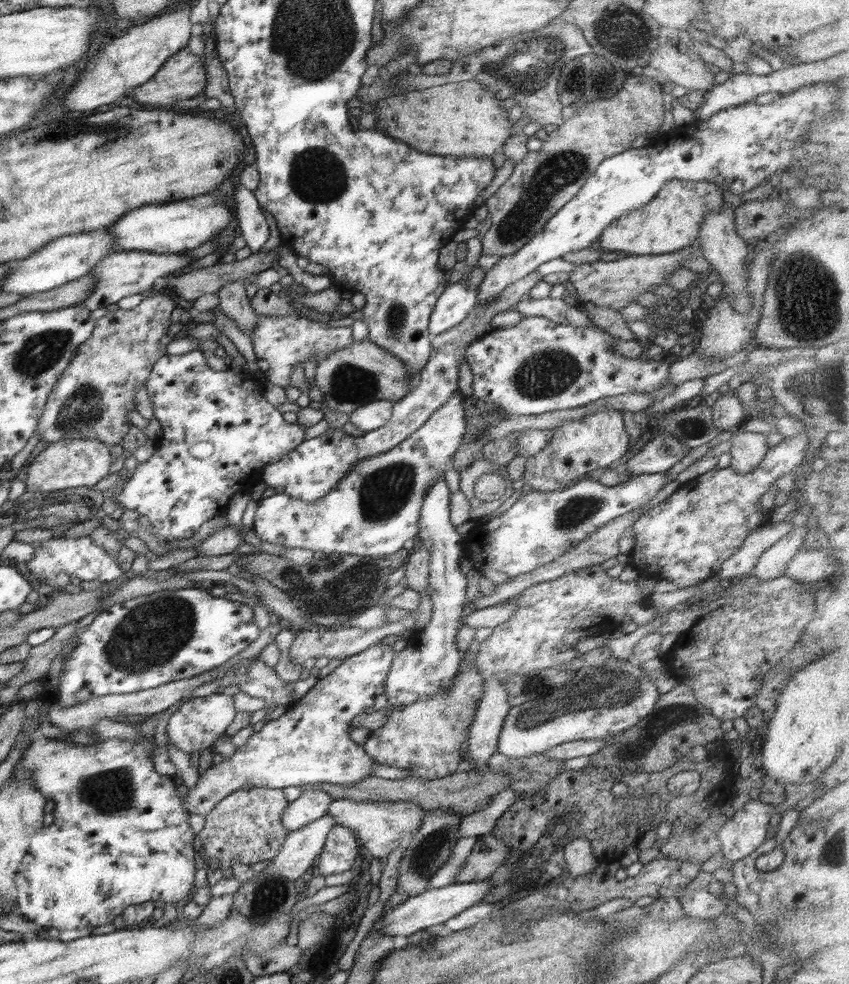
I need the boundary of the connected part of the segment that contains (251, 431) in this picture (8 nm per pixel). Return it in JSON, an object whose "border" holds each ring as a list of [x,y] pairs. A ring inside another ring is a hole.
{"border":[[[192,351],[184,355],[166,354],[154,364],[145,385],[147,386],[148,396],[152,401],[154,416],[162,425],[163,435],[156,438],[157,449],[154,455],[147,461],[138,464],[132,477],[126,482],[120,494],[118,494],[117,500],[124,507],[128,508],[128,510],[135,510],[139,512],[140,515],[146,516],[152,523],[152,526],[154,526],[152,534],[154,534],[160,542],[177,542],[181,538],[194,536],[204,522],[208,522],[208,520],[212,520],[214,516],[224,513],[228,501],[234,495],[247,494],[254,482],[259,480],[261,469],[264,468],[272,458],[282,456],[282,454],[287,455],[305,441],[307,427],[298,423],[286,422],[282,417],[283,414],[264,397],[264,384],[266,384],[266,381],[261,382],[256,378],[254,373],[250,371],[245,371],[237,375],[232,372],[232,369],[229,367],[226,371],[213,370],[206,363],[202,351]]]}

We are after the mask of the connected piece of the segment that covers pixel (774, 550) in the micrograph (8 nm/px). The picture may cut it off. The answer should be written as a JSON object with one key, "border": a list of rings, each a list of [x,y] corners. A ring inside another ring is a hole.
{"border":[[[807,523],[802,526],[794,525],[793,529],[780,542],[760,556],[752,576],[756,577],[759,583],[784,577],[788,564],[804,546],[804,536],[810,530]]]}

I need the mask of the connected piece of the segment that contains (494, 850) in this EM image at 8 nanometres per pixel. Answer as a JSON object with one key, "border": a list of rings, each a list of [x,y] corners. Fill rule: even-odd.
{"border":[[[492,833],[480,836],[453,883],[490,879],[504,864],[504,861],[510,857],[510,853],[511,850],[507,844],[493,836]]]}

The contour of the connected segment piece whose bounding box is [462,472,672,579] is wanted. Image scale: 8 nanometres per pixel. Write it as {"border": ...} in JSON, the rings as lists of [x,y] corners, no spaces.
{"border":[[[660,472],[632,475],[628,481],[615,486],[607,486],[596,480],[581,478],[561,491],[528,491],[499,517],[474,526],[468,535],[463,535],[463,558],[470,560],[473,567],[481,572],[492,569],[506,573],[510,579],[528,574],[544,564],[556,561],[558,557],[564,555],[572,547],[576,547],[595,530],[650,502],[671,481],[667,478],[666,472]]]}

